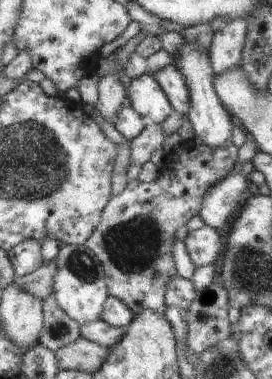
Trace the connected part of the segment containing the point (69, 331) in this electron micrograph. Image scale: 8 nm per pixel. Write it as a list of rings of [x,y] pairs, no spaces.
[[[54,295],[44,300],[44,328],[41,332],[40,344],[52,351],[74,344],[81,338],[80,324],[76,322],[62,306]]]

